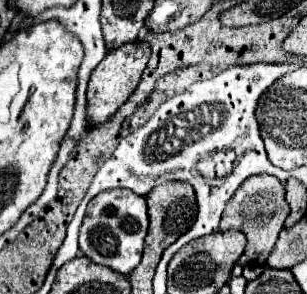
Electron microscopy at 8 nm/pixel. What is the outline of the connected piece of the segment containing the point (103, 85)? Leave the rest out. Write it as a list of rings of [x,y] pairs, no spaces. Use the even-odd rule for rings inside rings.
[[[128,42],[114,50],[110,50],[104,60],[94,68],[88,84],[88,112],[90,112],[90,124],[98,124],[108,120],[134,92],[134,88],[140,82],[140,76],[148,64],[150,58],[150,46],[144,42]]]

